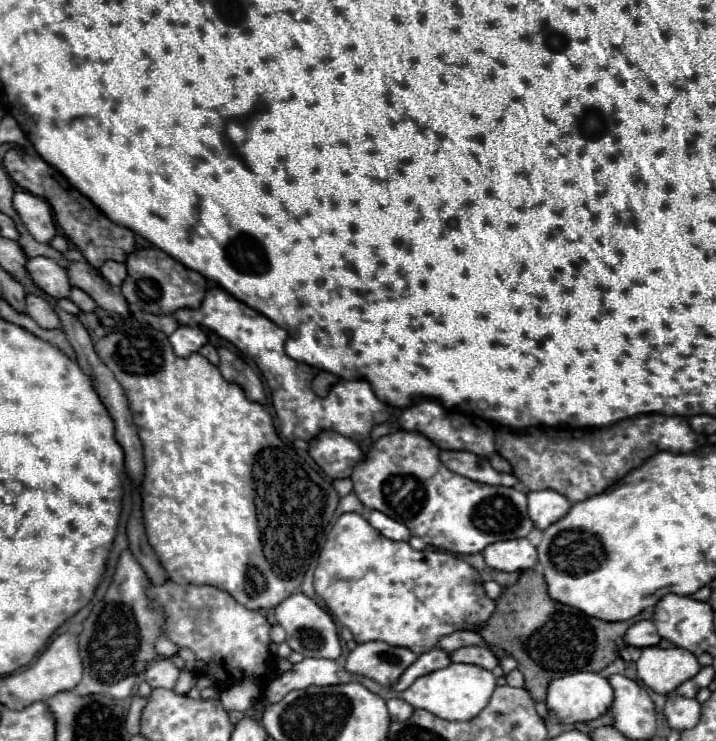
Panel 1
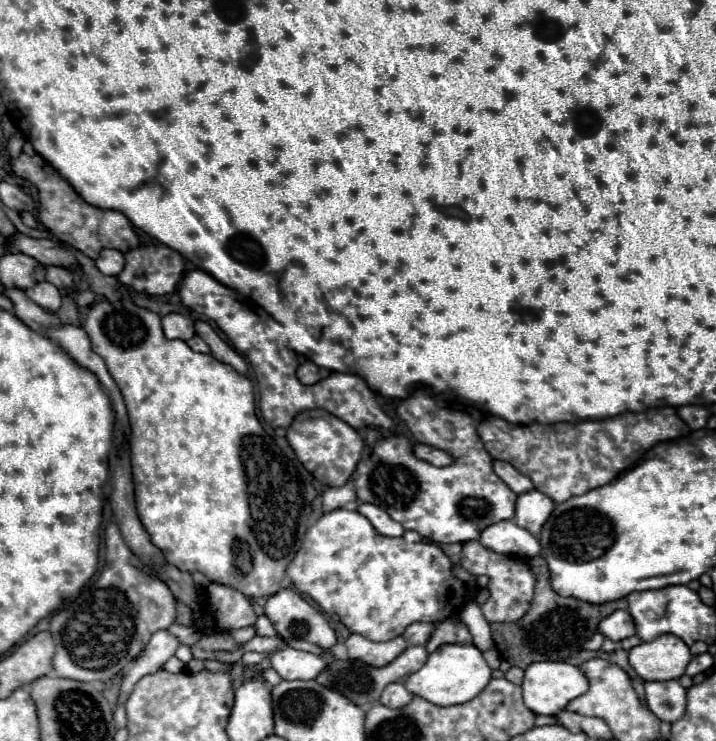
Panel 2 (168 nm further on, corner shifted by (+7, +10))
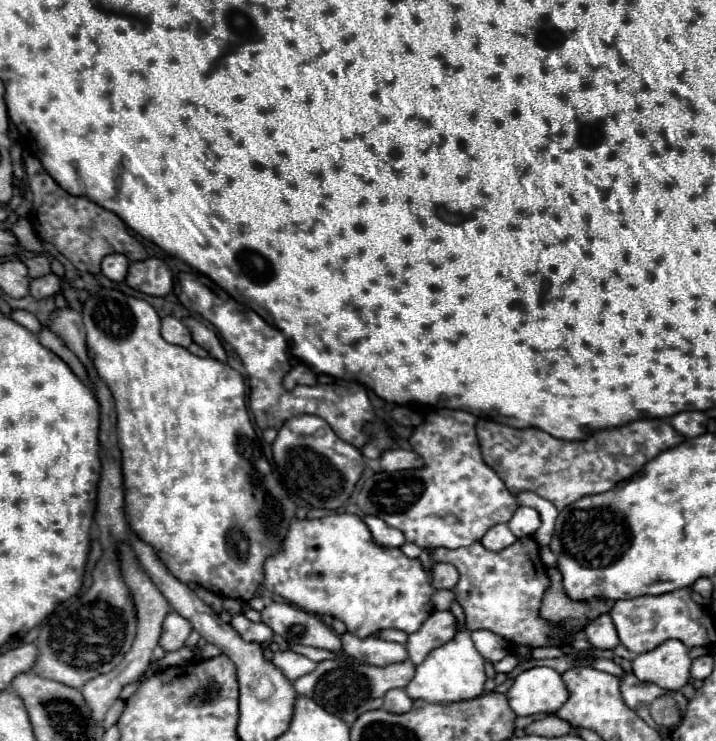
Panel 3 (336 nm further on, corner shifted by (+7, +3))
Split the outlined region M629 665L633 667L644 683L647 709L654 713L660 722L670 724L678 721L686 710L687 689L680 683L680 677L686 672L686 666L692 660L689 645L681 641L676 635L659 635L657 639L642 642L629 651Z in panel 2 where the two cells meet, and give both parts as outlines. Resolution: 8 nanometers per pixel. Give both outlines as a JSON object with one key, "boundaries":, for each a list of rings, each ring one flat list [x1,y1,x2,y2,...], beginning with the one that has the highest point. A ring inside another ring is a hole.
{"boundaries":[[[659,635,657,639,649,642,642,642,629,651,629,665,633,667,638,679,646,681,670,681,680,680,686,672,686,666,692,660,689,645,681,641,676,635]],[[680,680,646,681,643,683,647,709,654,713,660,722,673,724,684,715,687,689,684,689]]]}

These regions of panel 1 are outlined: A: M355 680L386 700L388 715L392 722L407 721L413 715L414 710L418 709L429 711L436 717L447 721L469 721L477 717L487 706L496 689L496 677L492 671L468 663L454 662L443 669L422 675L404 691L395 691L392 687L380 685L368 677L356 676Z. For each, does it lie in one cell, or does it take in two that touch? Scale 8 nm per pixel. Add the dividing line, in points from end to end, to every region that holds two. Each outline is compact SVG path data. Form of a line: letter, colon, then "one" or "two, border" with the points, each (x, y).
A: two, border (386, 700), (389, 698), (401, 698), (414, 709)

